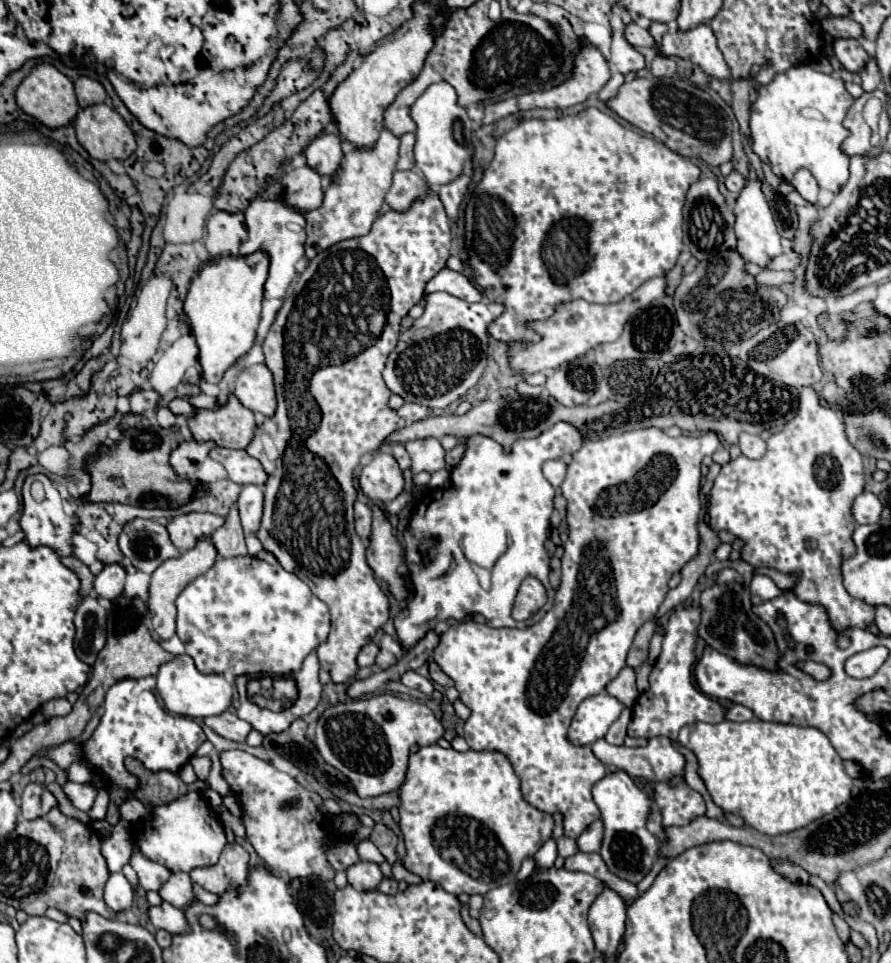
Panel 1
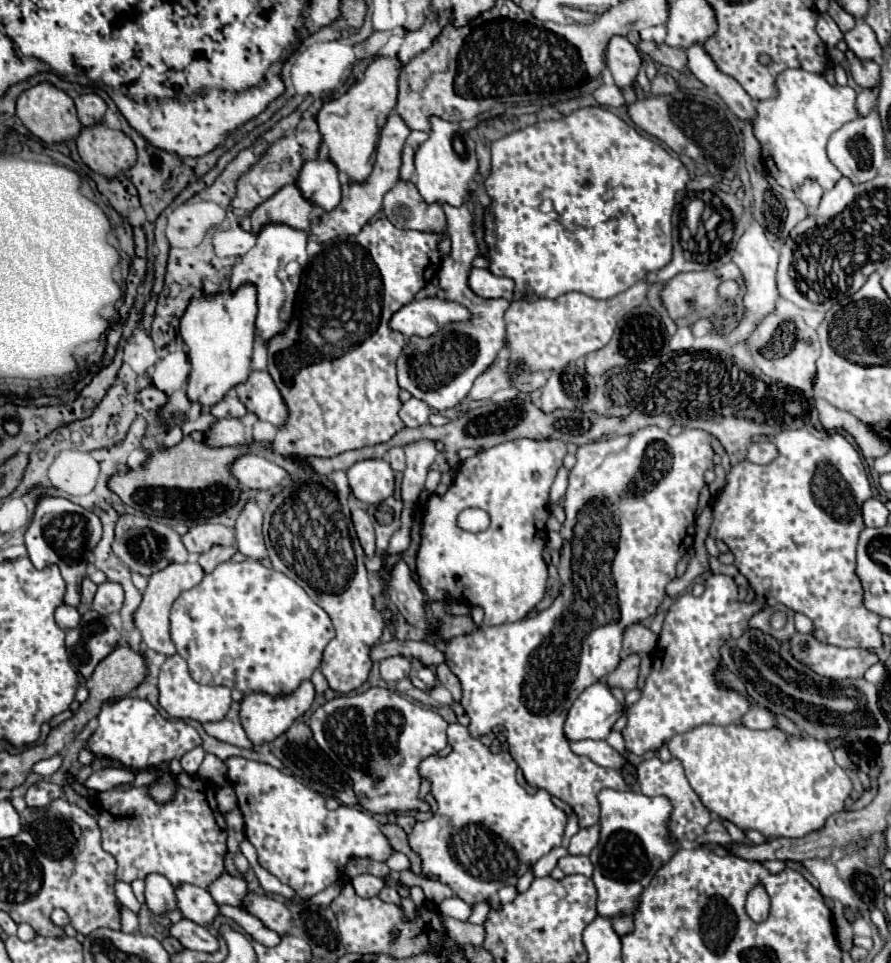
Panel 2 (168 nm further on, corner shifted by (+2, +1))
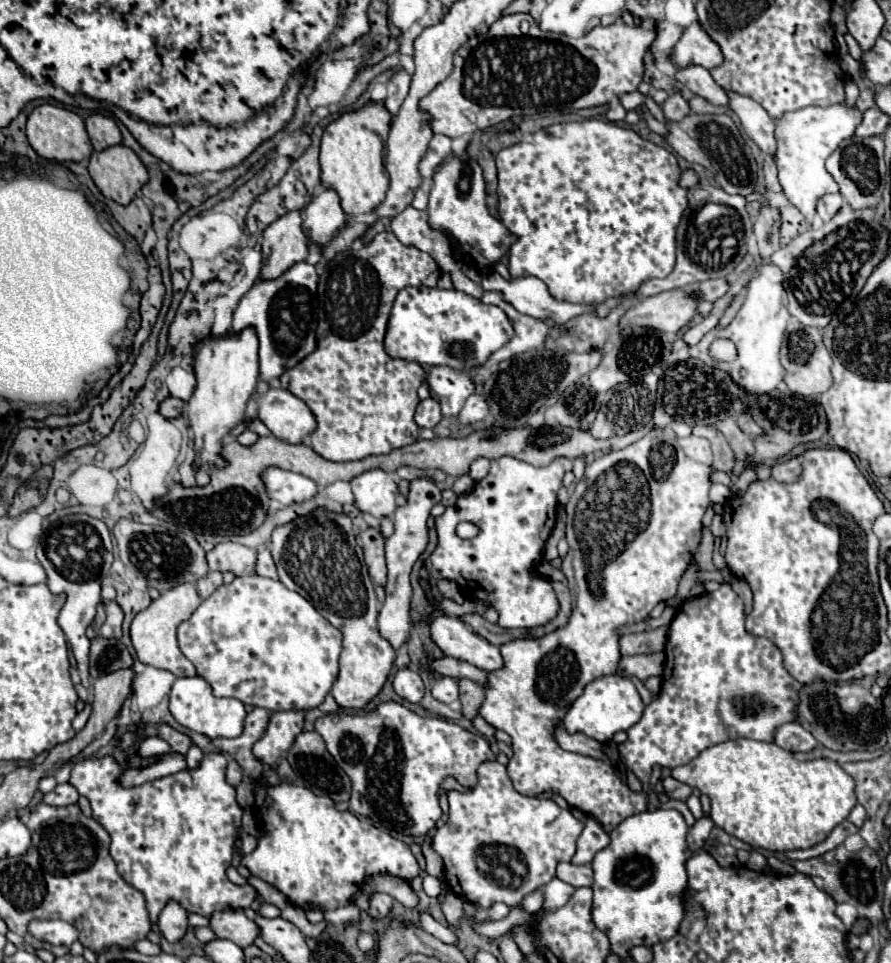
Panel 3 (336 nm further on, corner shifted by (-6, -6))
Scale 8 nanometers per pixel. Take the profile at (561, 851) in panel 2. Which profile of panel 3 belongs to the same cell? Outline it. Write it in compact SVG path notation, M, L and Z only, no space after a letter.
M540 891L530 893L530 895L524 897L524 901L522 901L522 909L524 909L526 913L530 913L530 915L536 915L536 913L540 911L540 907L542 907L542 893L540 893Z

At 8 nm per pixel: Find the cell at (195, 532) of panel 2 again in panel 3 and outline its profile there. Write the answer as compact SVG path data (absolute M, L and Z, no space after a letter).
M218 543L214 551L206 555L212 571L232 571L234 575L256 575L256 551L240 543Z

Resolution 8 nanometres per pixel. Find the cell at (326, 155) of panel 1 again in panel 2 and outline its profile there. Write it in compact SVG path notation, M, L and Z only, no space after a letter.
M308 160L304 162L298 178L298 188L306 198L324 210L332 210L340 202L340 180L332 160Z

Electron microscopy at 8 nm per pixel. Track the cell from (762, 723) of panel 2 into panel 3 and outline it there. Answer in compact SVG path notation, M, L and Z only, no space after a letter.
M786 723L778 727L774 743L786 751L812 751L820 743L798 723Z

